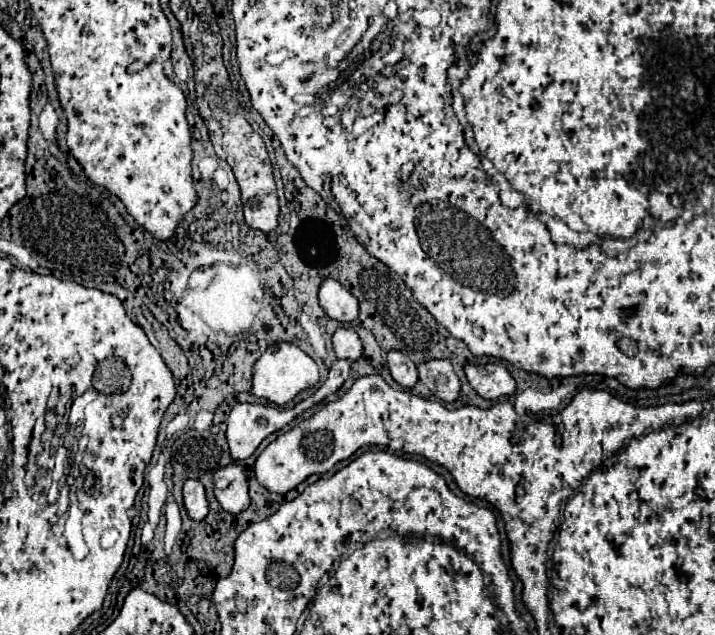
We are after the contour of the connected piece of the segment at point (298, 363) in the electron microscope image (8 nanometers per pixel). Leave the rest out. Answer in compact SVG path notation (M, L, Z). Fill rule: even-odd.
M280 342L280 344L272 344L262 356L260 360L254 364L254 386L252 386L252 394L256 398L264 398L268 402L274 402L278 406L288 404L298 392L318 384L320 376L318 376L318 366L316 362L302 352L296 344L290 342Z

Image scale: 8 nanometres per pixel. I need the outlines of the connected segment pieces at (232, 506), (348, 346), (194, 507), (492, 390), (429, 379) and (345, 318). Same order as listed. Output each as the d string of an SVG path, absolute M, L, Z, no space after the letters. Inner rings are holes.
M230 464L214 474L214 494L220 506L230 514L240 514L250 506L244 468Z
M344 326L338 328L332 342L334 342L334 352L338 358L346 358L346 360L354 362L362 356L362 350L364 350L362 340L356 334L356 330L352 330L352 328L344 328Z
M186 480L182 488L184 508L192 520L204 520L208 514L208 500L204 494L204 486L198 480Z
M484 364L466 368L466 378L470 386L486 400L498 400L516 392L516 382L502 364Z
M430 360L418 366L420 382L430 388L434 396L454 402L460 396L460 380L452 370L450 360Z
M334 278L324 280L318 298L320 298L320 306L330 318L338 322L352 322L358 318L360 306L356 296L352 296L338 280Z

